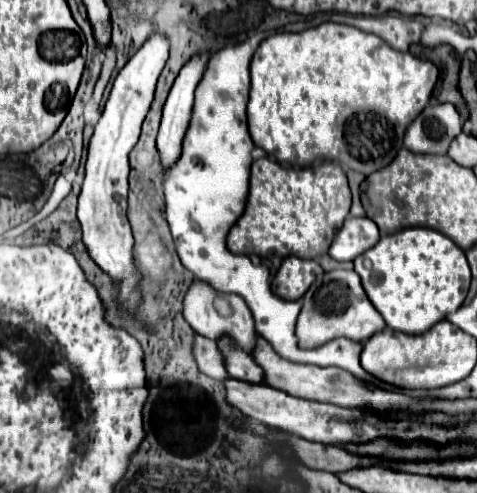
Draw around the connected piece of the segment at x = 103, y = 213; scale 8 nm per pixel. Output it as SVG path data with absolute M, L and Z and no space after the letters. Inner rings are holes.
M154 32L144 42L144 46L128 60L128 64L118 72L110 98L104 106L100 120L96 122L94 136L88 146L86 178L78 196L78 222L82 226L82 242L96 266L108 274L112 284L116 284L116 310L132 322L140 322L142 274L134 264L134 236L126 218L130 172L128 154L140 138L140 126L152 104L154 86L168 60L168 54L168 36L162 32Z

